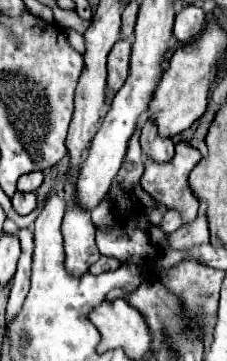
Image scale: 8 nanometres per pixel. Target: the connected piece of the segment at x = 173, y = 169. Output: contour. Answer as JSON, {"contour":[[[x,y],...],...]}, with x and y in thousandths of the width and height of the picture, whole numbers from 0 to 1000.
{"contour":[[[780,396],[780,413],[771,413],[771,435],[727,452],[727,457],[674,457],[674,446],[639,446],[639,479],[621,490],[621,518],[639,535],[656,535],[700,568],[736,573],[736,579],[771,579],[797,590],[806,601],[806,618],[841,618],[859,601],[868,601],[868,573],[877,573],[877,557],[868,546],[850,546],[841,524],[833,524],[833,507],[824,507],[824,490],[841,479],[841,468],[885,446],[885,424],[824,402],[824,396]]]}

